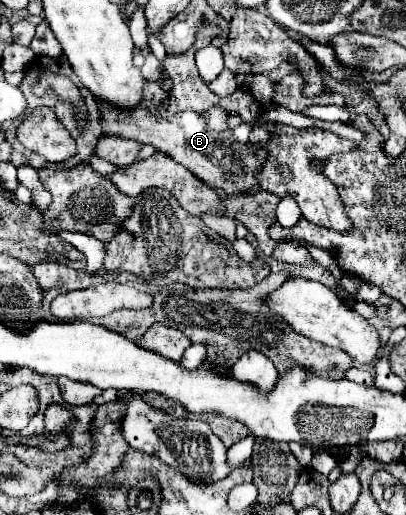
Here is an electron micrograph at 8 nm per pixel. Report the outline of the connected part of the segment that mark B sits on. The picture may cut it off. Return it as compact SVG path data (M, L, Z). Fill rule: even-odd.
M145 81L143 87L143 101L137 109L117 109L111 103L105 103L101 109L101 135L117 135L117 137L129 137L147 145L157 147L159 151L173 157L177 163L187 167L191 173L195 173L203 183L209 187L221 189L223 193L243 193L259 189L255 183L255 171L259 167L259 159L263 159L263 151L251 147L247 151L247 145L233 143L231 133L223 129L223 121L227 119L227 113L221 109L209 109L203 113L197 111L183 111L183 113L169 113L169 111L155 111L155 101L161 97L161 89L155 83Z

